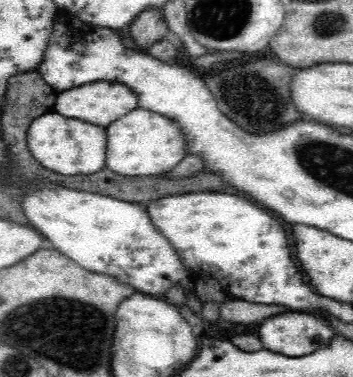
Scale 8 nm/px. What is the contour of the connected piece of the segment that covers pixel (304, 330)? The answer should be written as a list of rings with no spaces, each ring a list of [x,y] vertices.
[[[284,313],[260,323],[258,337],[264,349],[286,357],[302,357],[326,347],[336,331],[322,325],[314,315]]]

